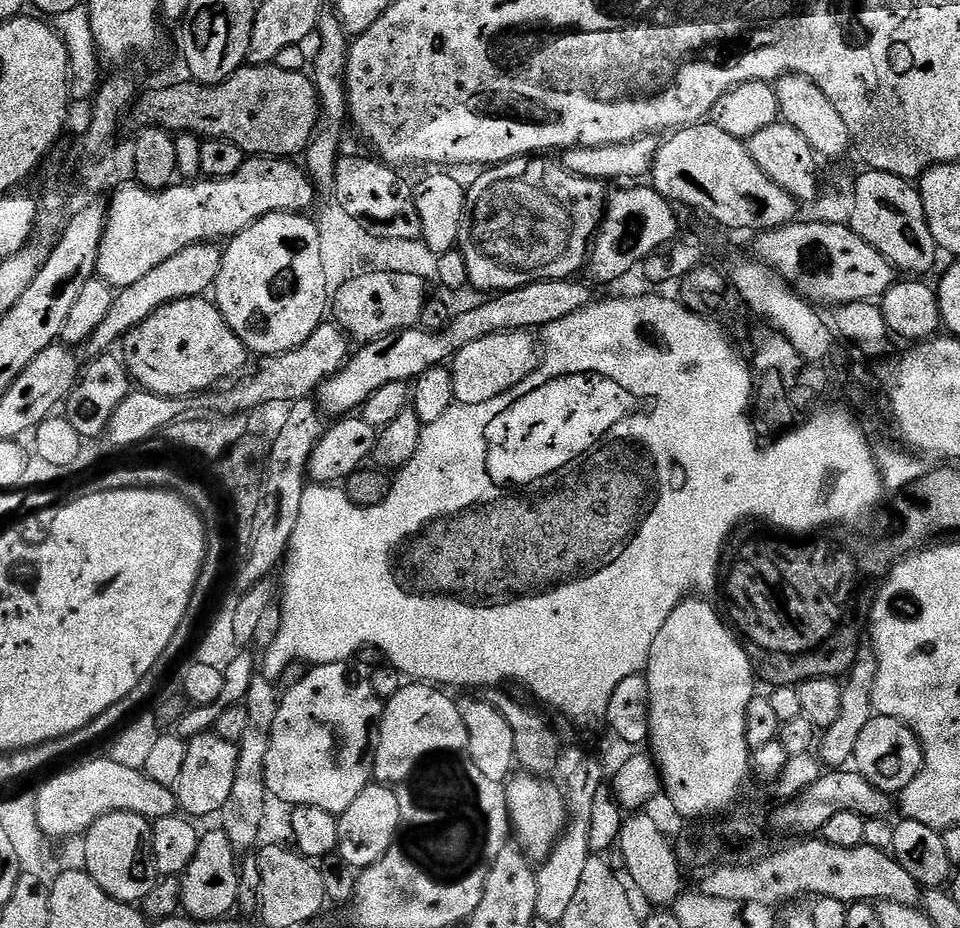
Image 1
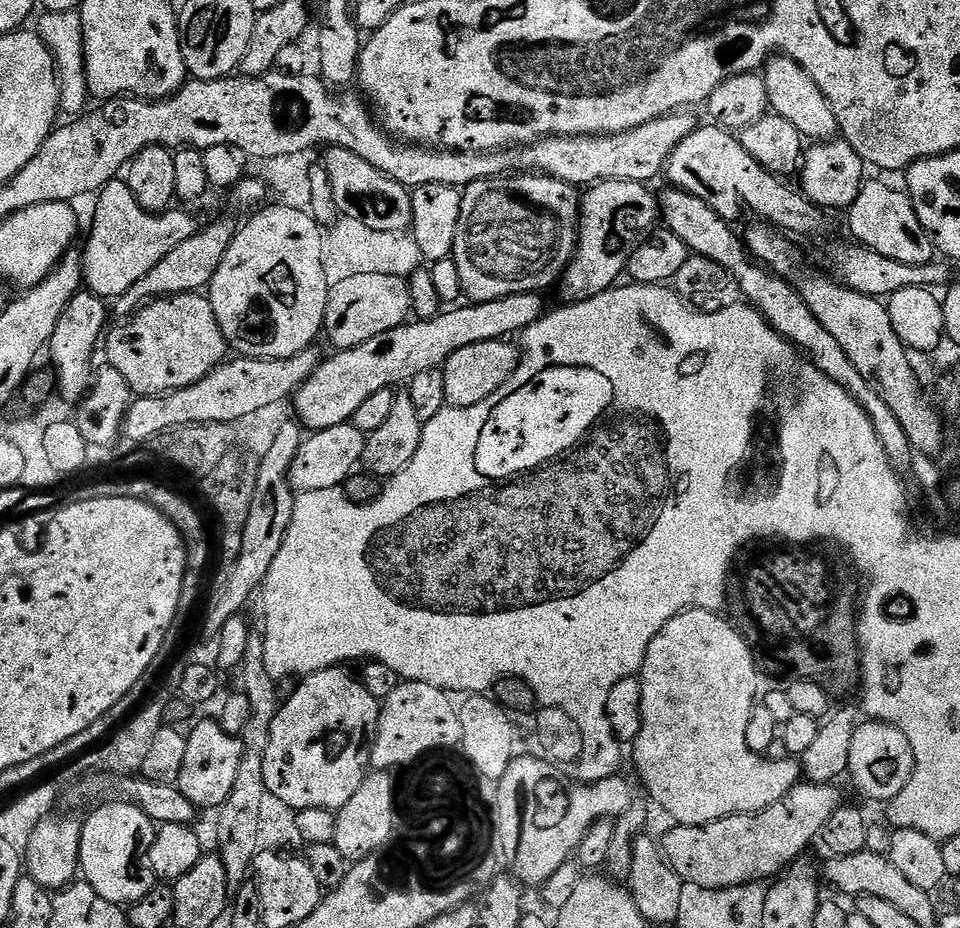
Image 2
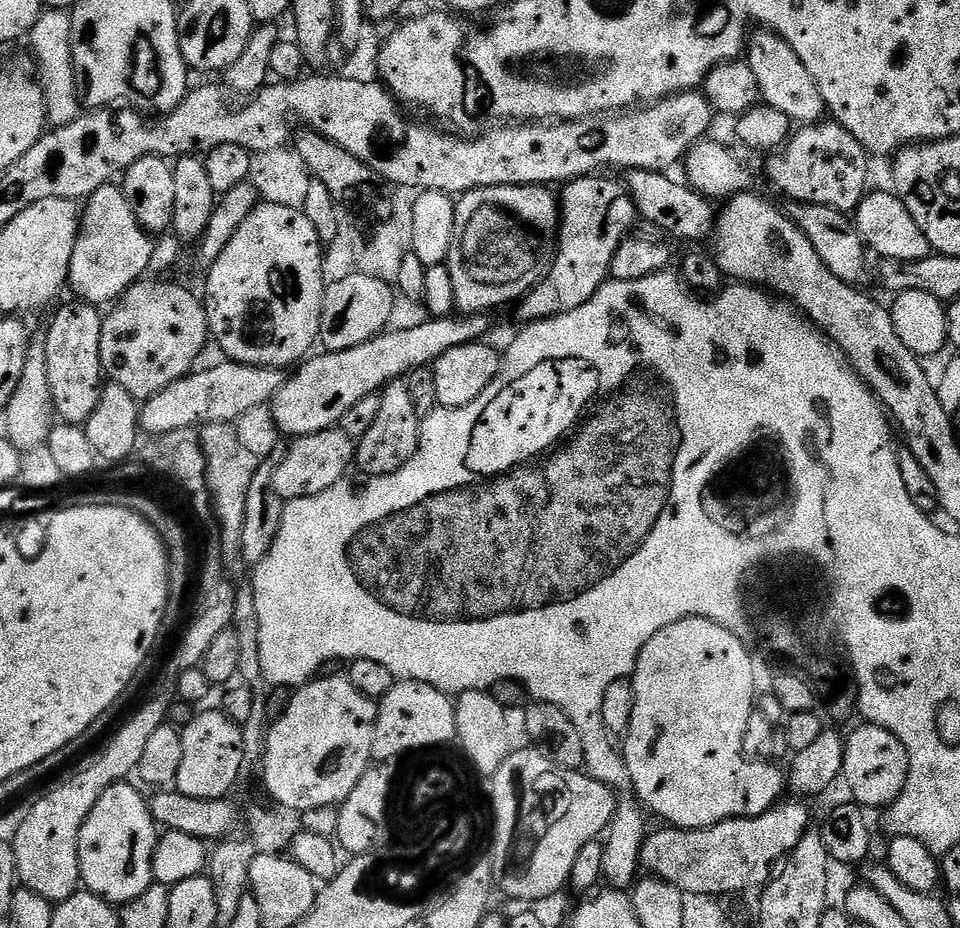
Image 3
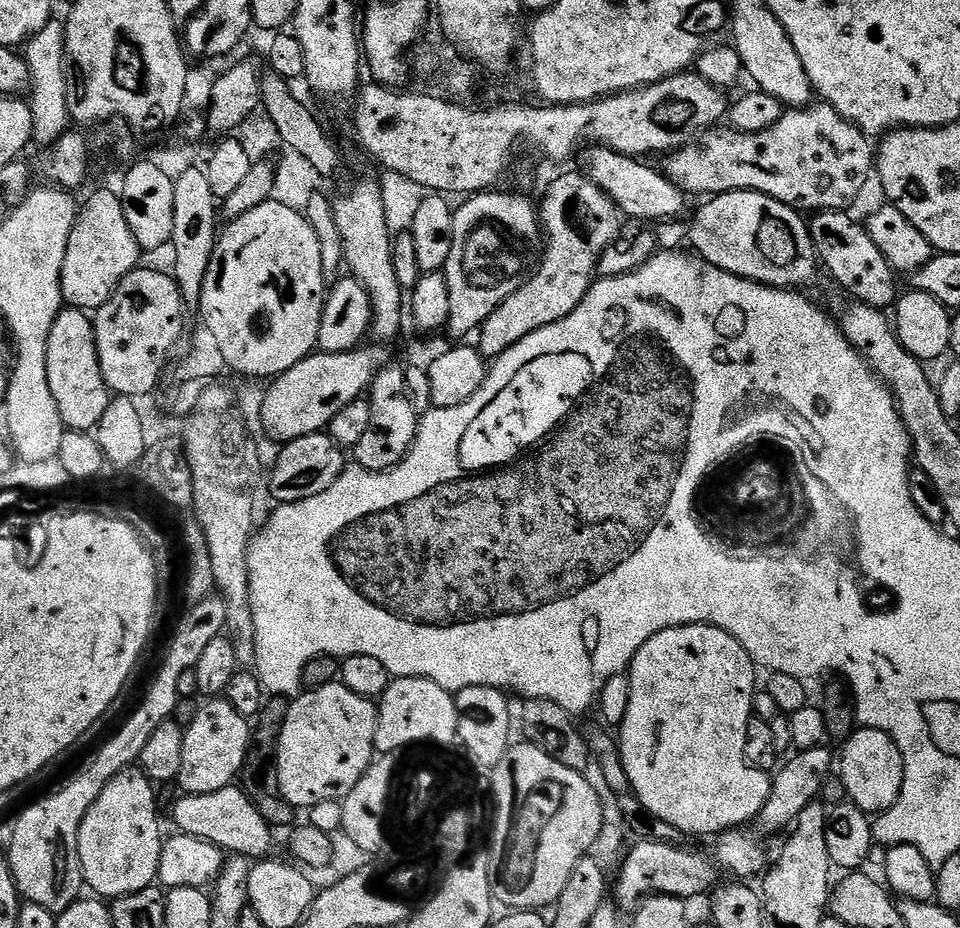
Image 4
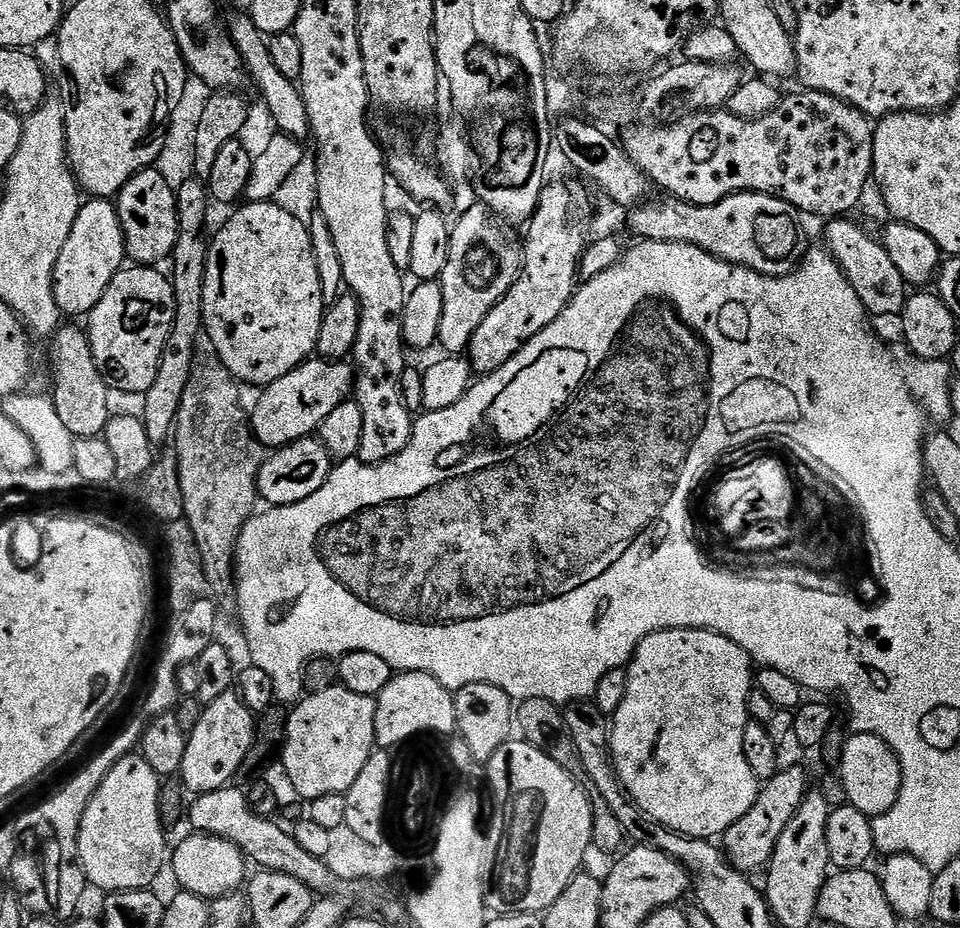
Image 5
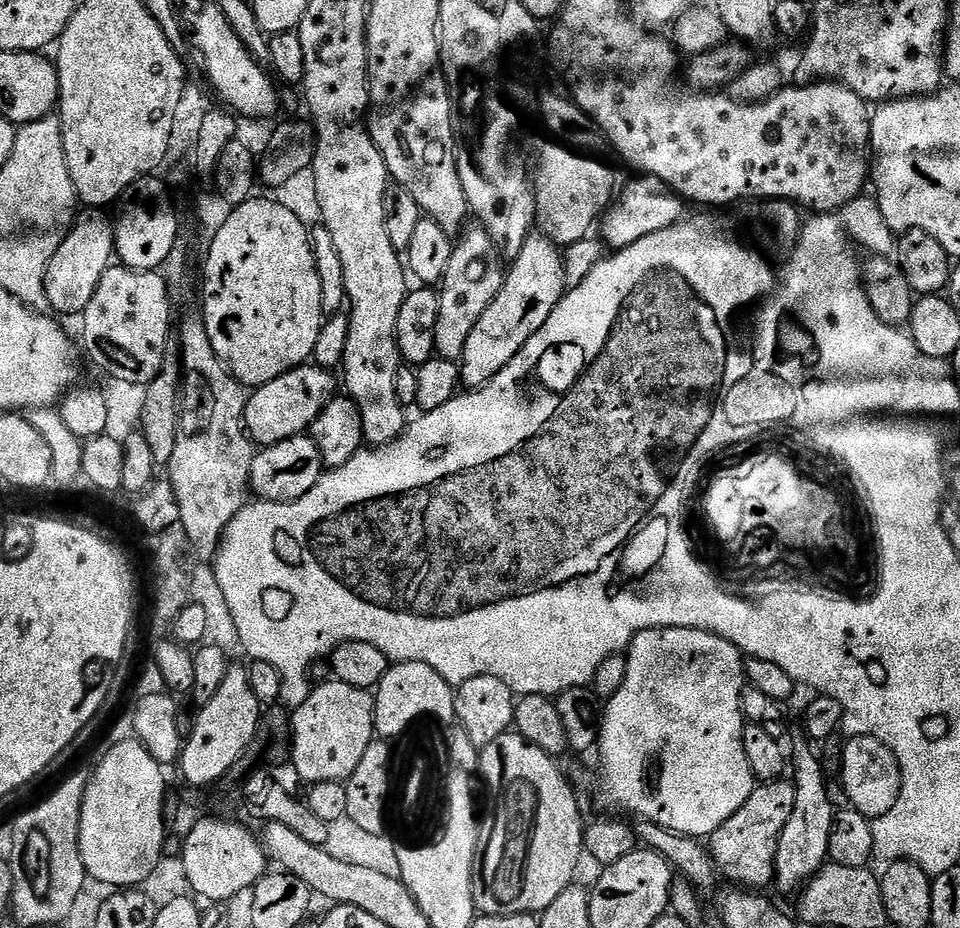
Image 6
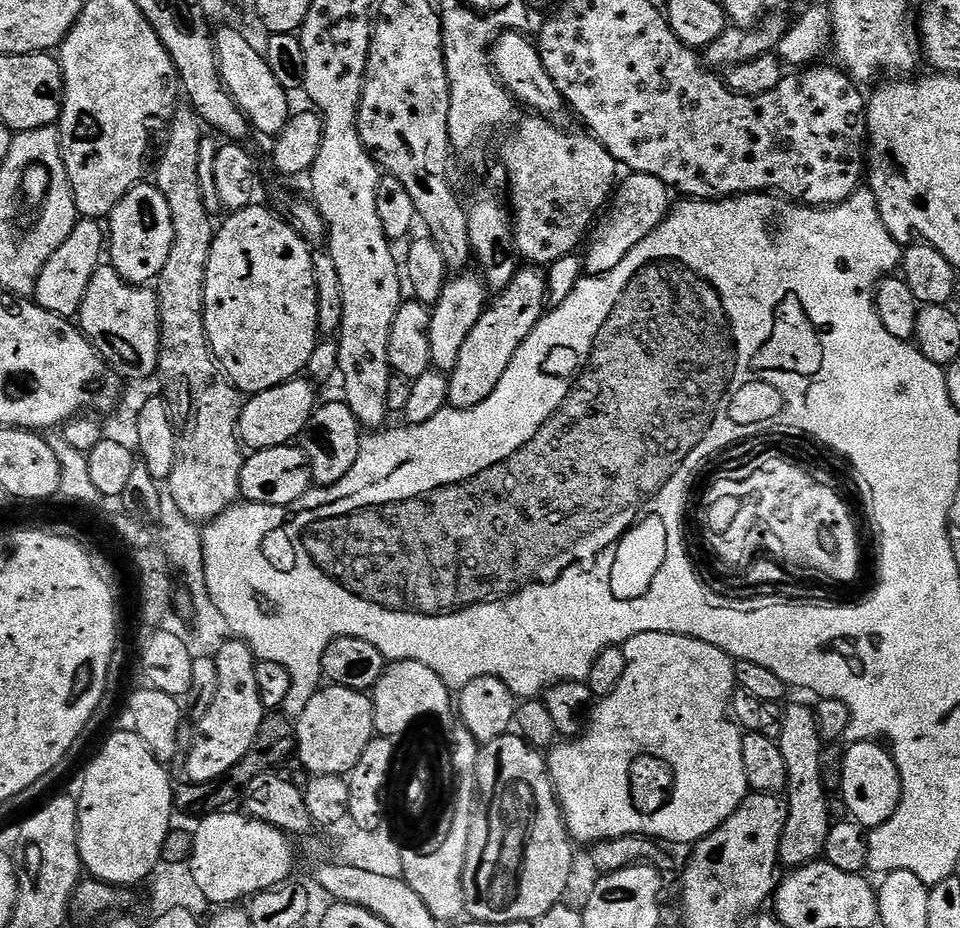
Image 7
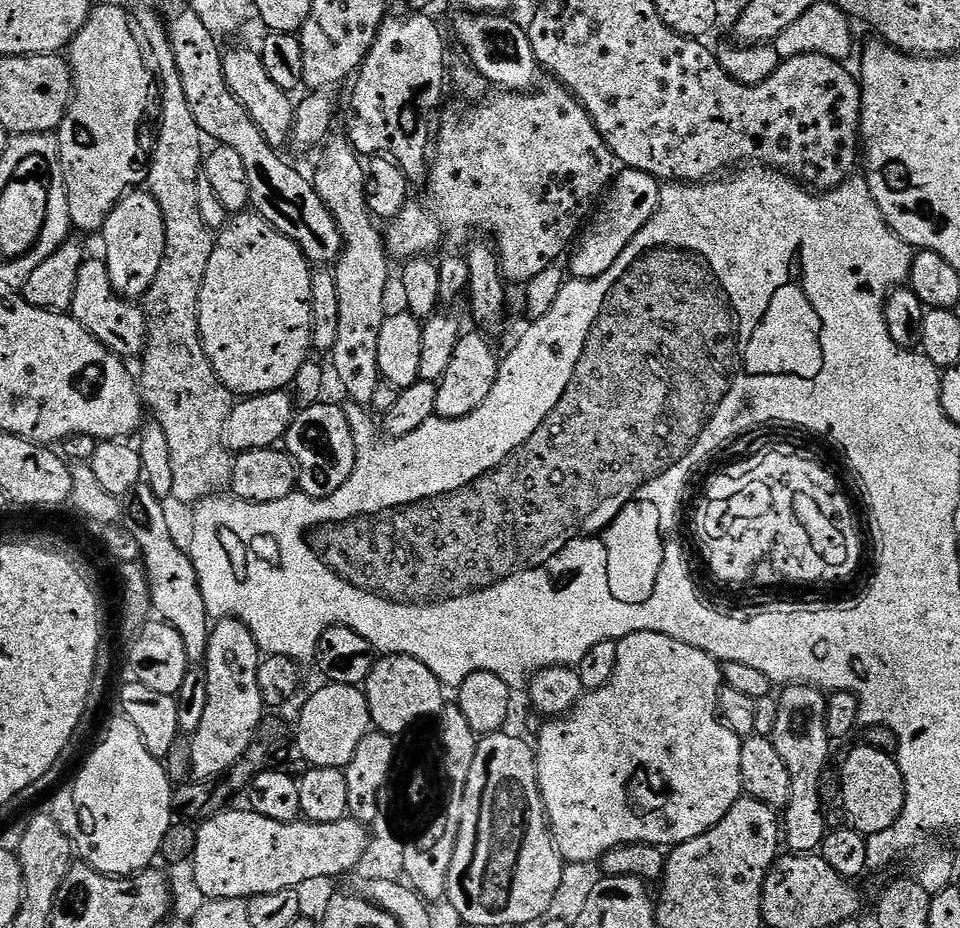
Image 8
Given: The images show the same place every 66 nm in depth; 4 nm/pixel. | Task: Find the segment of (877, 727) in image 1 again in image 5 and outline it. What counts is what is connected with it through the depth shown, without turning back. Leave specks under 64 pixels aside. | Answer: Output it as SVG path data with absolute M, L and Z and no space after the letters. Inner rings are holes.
M858 732L849 735L842 752L838 774L840 784L844 787L844 796L848 799L845 801L870 818L886 814L886 810L890 810L890 806L898 802L902 782L900 760L892 753L892 747L874 734Z

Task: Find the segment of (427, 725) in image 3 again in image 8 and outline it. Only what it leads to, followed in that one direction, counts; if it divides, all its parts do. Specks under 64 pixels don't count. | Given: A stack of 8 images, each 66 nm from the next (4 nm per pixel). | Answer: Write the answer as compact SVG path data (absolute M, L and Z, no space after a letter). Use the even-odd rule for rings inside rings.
M381 655L363 683L362 691L368 699L375 731L384 732L393 738L400 738L415 720L436 715L437 708L446 700L445 685L441 684L429 668L422 666L422 662L412 656Z

